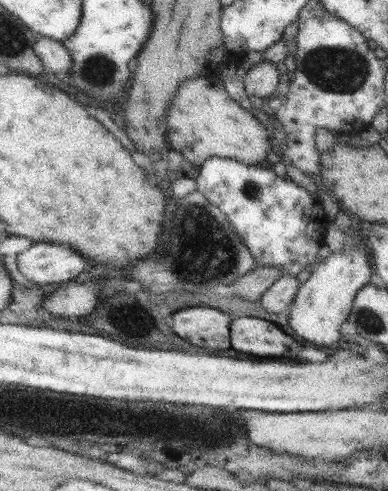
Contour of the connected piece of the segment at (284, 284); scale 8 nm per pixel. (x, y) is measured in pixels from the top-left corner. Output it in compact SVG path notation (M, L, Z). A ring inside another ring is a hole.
M281 276L277 277L263 294L261 294L258 301L261 308L264 308L269 314L279 314L289 308L298 286L295 276Z

